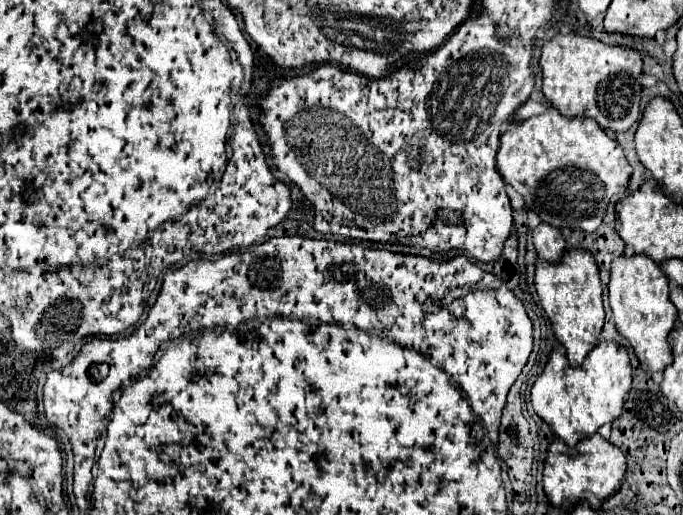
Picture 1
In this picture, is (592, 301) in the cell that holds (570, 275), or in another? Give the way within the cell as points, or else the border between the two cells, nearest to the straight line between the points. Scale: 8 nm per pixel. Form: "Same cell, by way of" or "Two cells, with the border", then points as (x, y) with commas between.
Same cell, by way of (581, 280), (586, 285), (594, 298)

